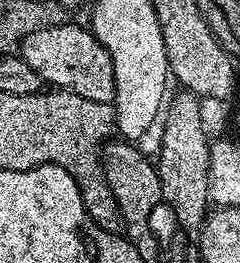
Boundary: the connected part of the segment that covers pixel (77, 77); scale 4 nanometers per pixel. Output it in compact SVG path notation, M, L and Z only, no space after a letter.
M71 21L32 32L20 41L19 56L41 78L42 84L58 91L79 93L87 101L113 103L116 97L115 75L110 48L97 43L89 31Z

